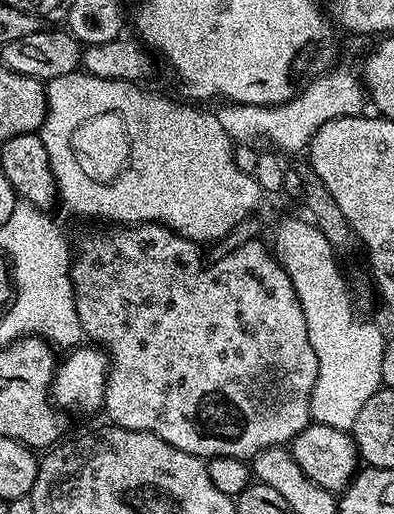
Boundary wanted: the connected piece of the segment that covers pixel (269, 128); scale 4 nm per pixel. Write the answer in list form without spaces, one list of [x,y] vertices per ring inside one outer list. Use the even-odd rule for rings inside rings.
[[[356,36],[346,38],[343,50],[337,53],[337,60],[321,73],[322,76],[313,77],[304,92],[295,93],[290,100],[274,106],[227,102],[219,105],[222,107],[217,107],[214,113],[230,140],[236,144],[246,144],[251,141],[251,135],[264,136],[281,153],[298,152],[309,145],[315,132],[328,120],[361,117],[365,113],[365,106],[368,106],[368,96],[357,67],[354,68],[352,65],[358,58],[358,49],[361,48],[363,41]]]

